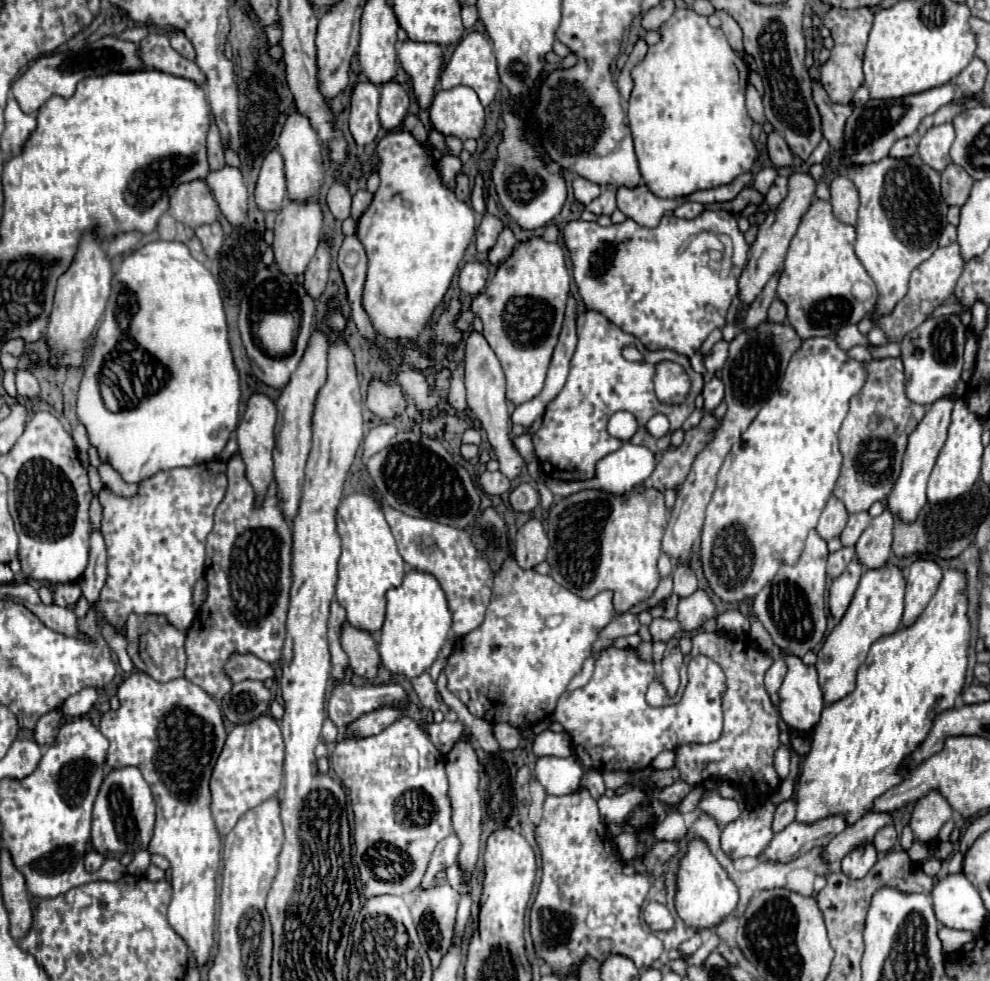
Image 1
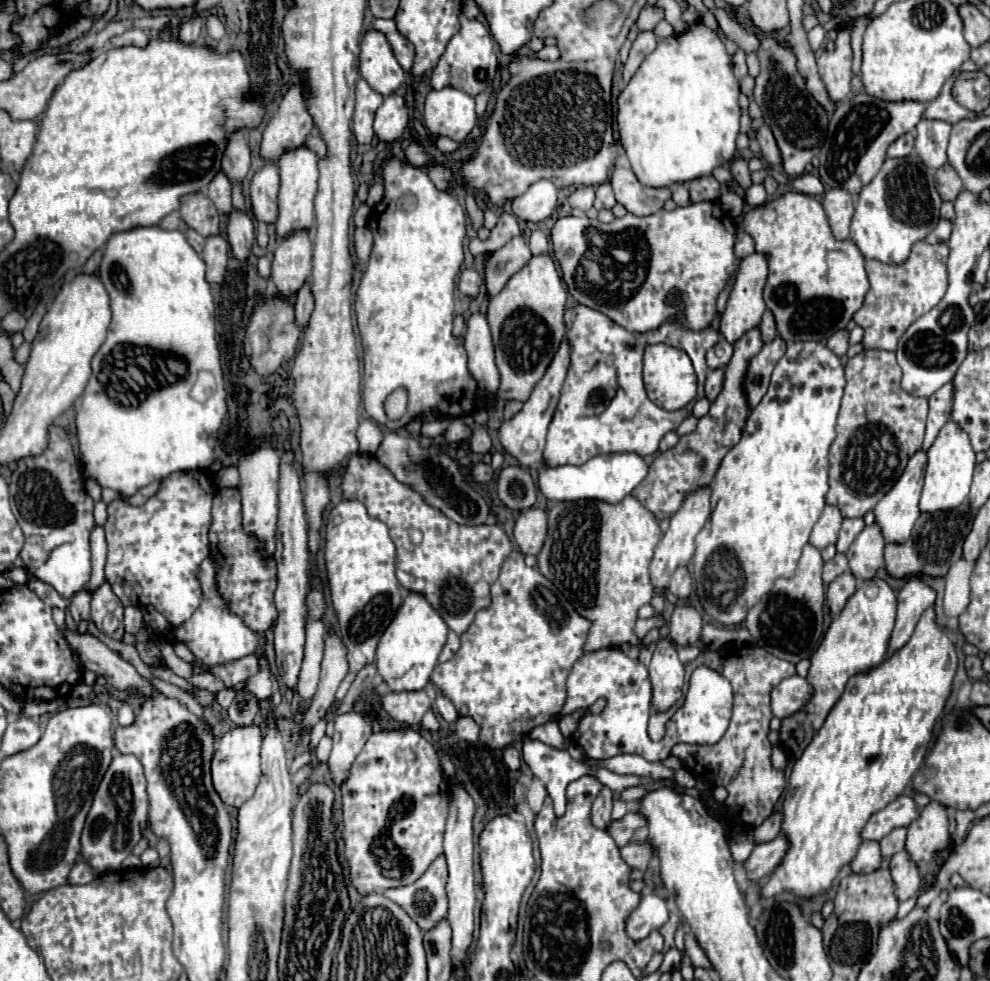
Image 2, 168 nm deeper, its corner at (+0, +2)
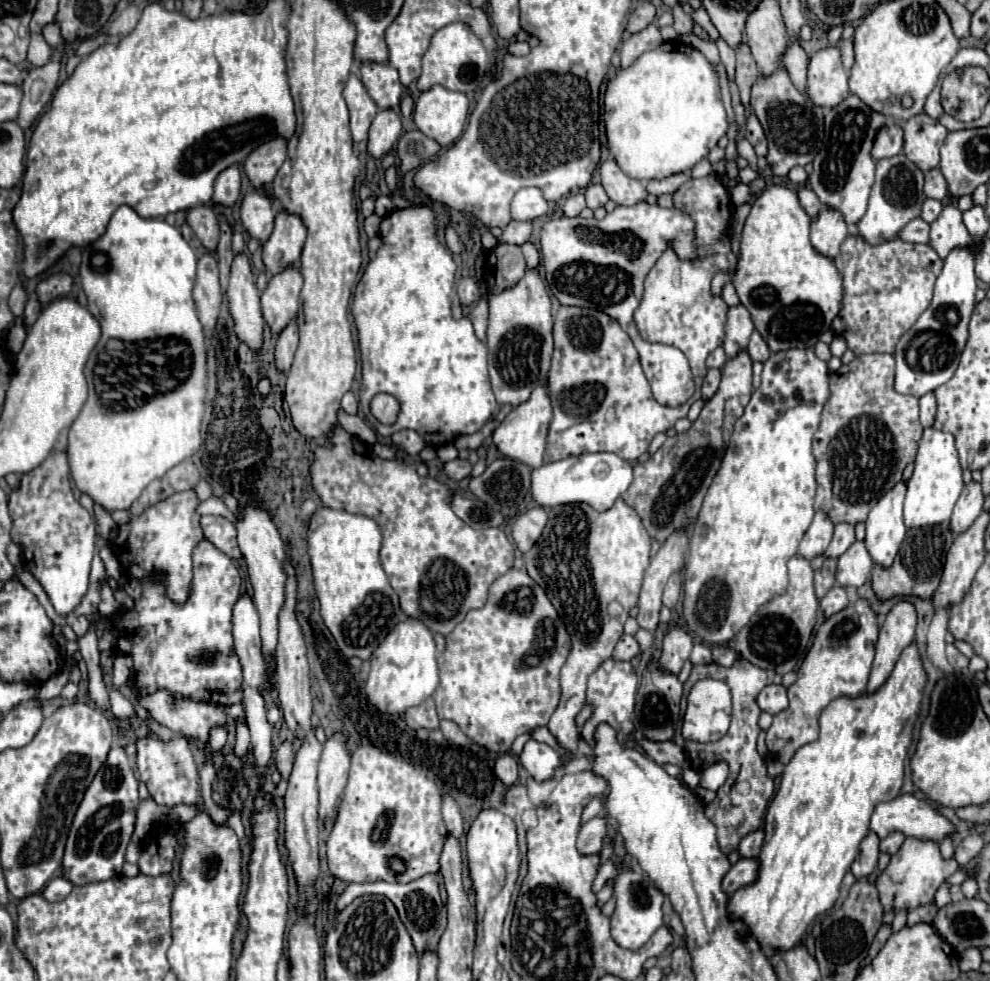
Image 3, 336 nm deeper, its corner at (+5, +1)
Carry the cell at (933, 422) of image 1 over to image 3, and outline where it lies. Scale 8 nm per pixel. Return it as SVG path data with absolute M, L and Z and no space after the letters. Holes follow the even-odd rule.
M899 482L877 502L877 506L869 512L869 518L865 520L867 552L873 558L873 562L883 568L889 568L893 564L893 558L899 552L899 546L905 538L903 526L905 490L907 486Z

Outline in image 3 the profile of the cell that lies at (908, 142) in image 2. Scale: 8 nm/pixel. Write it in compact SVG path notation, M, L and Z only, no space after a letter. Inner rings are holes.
M887 124L883 128L877 130L875 134L875 142L871 148L871 156L873 160L879 158L889 158L899 154L903 148L903 130L897 124Z

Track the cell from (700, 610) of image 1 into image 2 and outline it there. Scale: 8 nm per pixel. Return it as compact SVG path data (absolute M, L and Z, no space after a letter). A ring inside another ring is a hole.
M676 605L670 617L670 639L676 645L692 645L702 633L702 615L692 605Z

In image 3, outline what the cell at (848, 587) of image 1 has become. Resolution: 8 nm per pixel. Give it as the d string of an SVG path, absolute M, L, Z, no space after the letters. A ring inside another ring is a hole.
M833 586L833 588L825 594L825 598L821 600L821 610L825 612L825 618L829 618L829 616L841 612L847 604L849 604L849 598L847 598L845 588Z

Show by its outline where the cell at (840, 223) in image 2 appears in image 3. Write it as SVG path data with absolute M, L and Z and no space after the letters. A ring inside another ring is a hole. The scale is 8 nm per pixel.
M823 206L819 218L811 224L811 244L827 258L835 258L839 254L839 246L847 234L849 228L843 222L843 216L827 206Z

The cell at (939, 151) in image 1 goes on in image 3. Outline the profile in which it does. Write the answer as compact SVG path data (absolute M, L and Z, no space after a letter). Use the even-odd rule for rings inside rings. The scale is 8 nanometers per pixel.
M927 114L909 118L903 126L905 132L905 156L927 172L939 166L939 148L947 136L947 128Z

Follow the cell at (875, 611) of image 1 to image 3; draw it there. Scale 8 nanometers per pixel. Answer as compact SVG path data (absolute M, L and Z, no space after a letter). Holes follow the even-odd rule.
M863 598L849 604L845 610L833 614L821 624L803 664L797 670L797 680L787 690L789 708L775 714L773 724L767 730L767 748L781 764L787 764L801 746L817 738L817 720L831 700L841 696L857 698L865 692L875 656L877 634L877 616L873 614L869 602Z

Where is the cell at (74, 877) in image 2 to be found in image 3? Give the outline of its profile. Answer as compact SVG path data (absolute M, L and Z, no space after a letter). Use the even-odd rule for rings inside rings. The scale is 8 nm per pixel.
M57 876L57 878L53 878L53 880L45 886L43 898L45 898L47 902L59 902L59 900L67 898L67 894L71 892L71 888L73 888L71 882L67 882L65 878Z

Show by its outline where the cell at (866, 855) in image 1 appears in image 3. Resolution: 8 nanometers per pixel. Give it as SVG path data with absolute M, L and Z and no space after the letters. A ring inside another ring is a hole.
M869 832L863 838L861 852L851 866L851 872L855 874L855 878L865 878L873 874L877 868L877 858L879 858L879 836L875 832Z

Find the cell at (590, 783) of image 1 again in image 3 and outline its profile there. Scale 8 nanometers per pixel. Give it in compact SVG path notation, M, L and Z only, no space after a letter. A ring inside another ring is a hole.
M597 816L581 826L579 838L577 838L577 850L583 856L589 854L601 854L603 848L603 838L605 838L605 816Z

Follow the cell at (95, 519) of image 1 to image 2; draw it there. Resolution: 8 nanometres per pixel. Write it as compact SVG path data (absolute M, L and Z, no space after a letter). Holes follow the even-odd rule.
M96 525L90 535L90 547L92 547L92 577L88 583L88 591L96 589L100 581L104 581L104 561L106 561L106 541L104 541L104 529Z

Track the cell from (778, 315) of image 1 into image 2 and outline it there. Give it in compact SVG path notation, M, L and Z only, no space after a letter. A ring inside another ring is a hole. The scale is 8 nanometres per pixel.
M770 309L764 311L760 329L762 329L762 337L764 337L764 341L772 341L772 337L778 335L778 331L776 331L776 321L774 321L774 315L772 315Z

